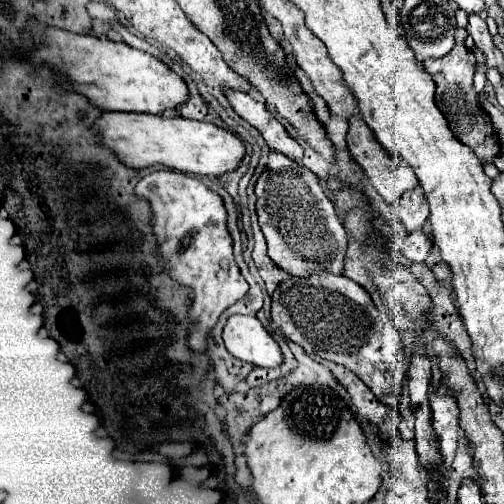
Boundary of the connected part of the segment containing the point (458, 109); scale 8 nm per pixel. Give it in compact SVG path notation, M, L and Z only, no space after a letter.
M456 29L454 49L448 55L444 55L444 59L428 59L428 63L424 63L424 65L426 65L428 75L436 83L436 105L446 115L446 121L448 121L452 133L456 135L456 139L460 143L468 145L478 155L478 159L486 165L486 163L494 163L494 159L500 155L502 147L500 147L498 139L494 137L490 117L480 107L478 95L472 87L472 77L476 71L476 57L470 55L470 51L464 45L464 39L466 39L466 29Z

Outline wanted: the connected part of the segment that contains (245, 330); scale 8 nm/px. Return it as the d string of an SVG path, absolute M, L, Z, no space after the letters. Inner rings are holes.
M256 315L228 317L222 333L228 353L256 367L278 367L282 353L278 343L262 327Z

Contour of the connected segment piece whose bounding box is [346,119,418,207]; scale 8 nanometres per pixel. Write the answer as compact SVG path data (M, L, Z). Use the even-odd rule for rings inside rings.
M354 119L354 123L350 123L346 143L348 143L348 151L350 151L352 159L356 163L360 163L362 171L366 173L366 177L370 179L370 183L374 185L378 195L384 199L384 203L388 203L392 207L398 207L402 195L408 189L414 189L418 185L418 179L416 179L416 175L412 175L412 169L404 167L404 163L400 163L400 159L392 159L392 155L388 155L388 151L384 151L376 143L376 139L372 135L372 129L362 119Z

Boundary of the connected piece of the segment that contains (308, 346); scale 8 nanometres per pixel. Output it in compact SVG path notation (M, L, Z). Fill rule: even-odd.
M316 271L310 277L290 277L290 281L282 281L272 293L272 321L290 341L298 343L314 359L348 367L354 375L364 379L376 399L396 409L402 399L402 383L392 378L397 373L399 378L405 377L408 361L402 357L402 343L392 323L390 327L387 323L385 333L388 335L383 347L382 323L378 323L376 315L378 311L370 295L358 283L328 271ZM395 368L399 372L395 372Z

